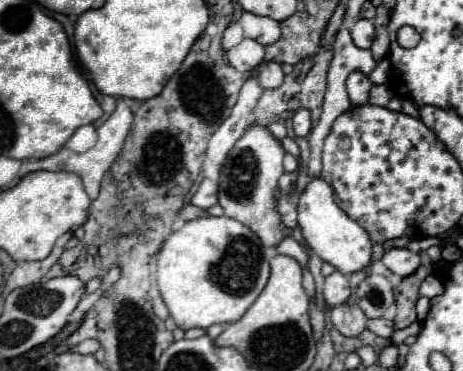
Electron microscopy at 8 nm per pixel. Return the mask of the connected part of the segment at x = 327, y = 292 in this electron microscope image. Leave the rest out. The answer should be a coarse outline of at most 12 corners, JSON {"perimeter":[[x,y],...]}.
{"perimeter":[[336,270],[326,276],[324,300],[340,306],[350,298],[348,278]]}

